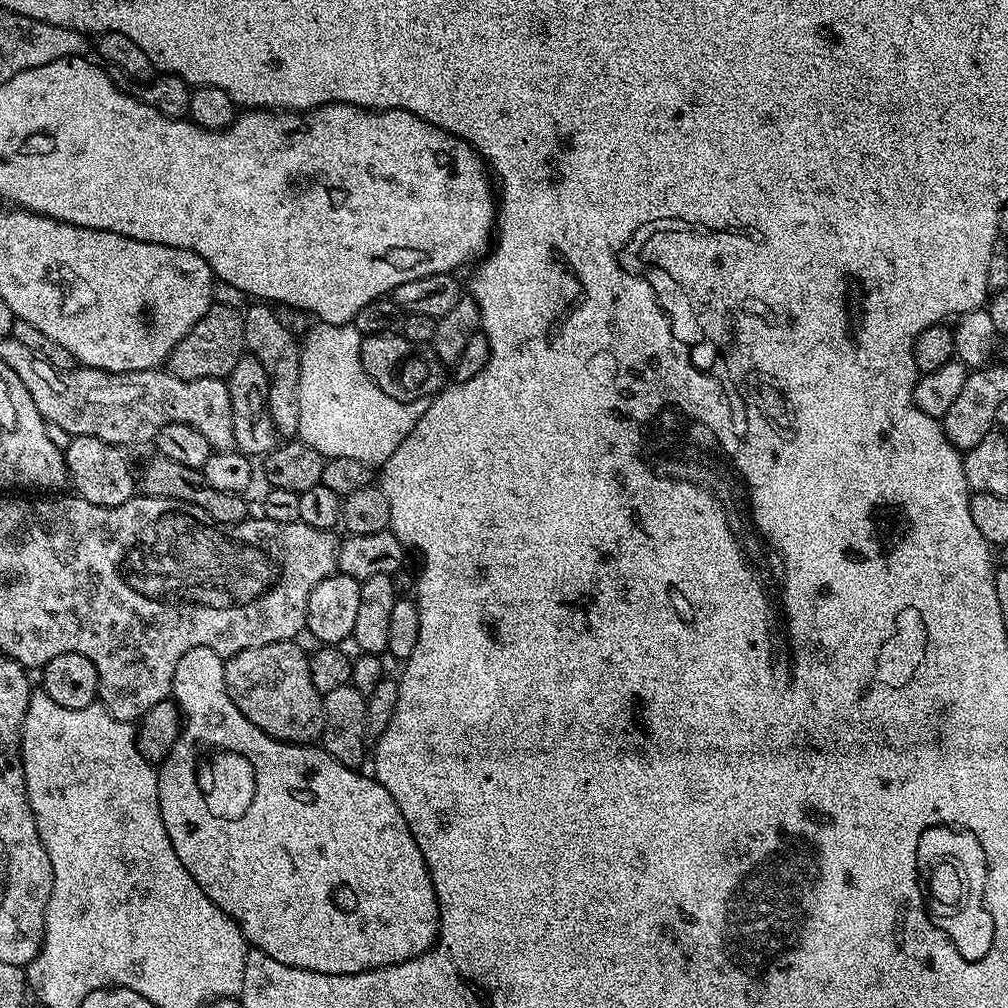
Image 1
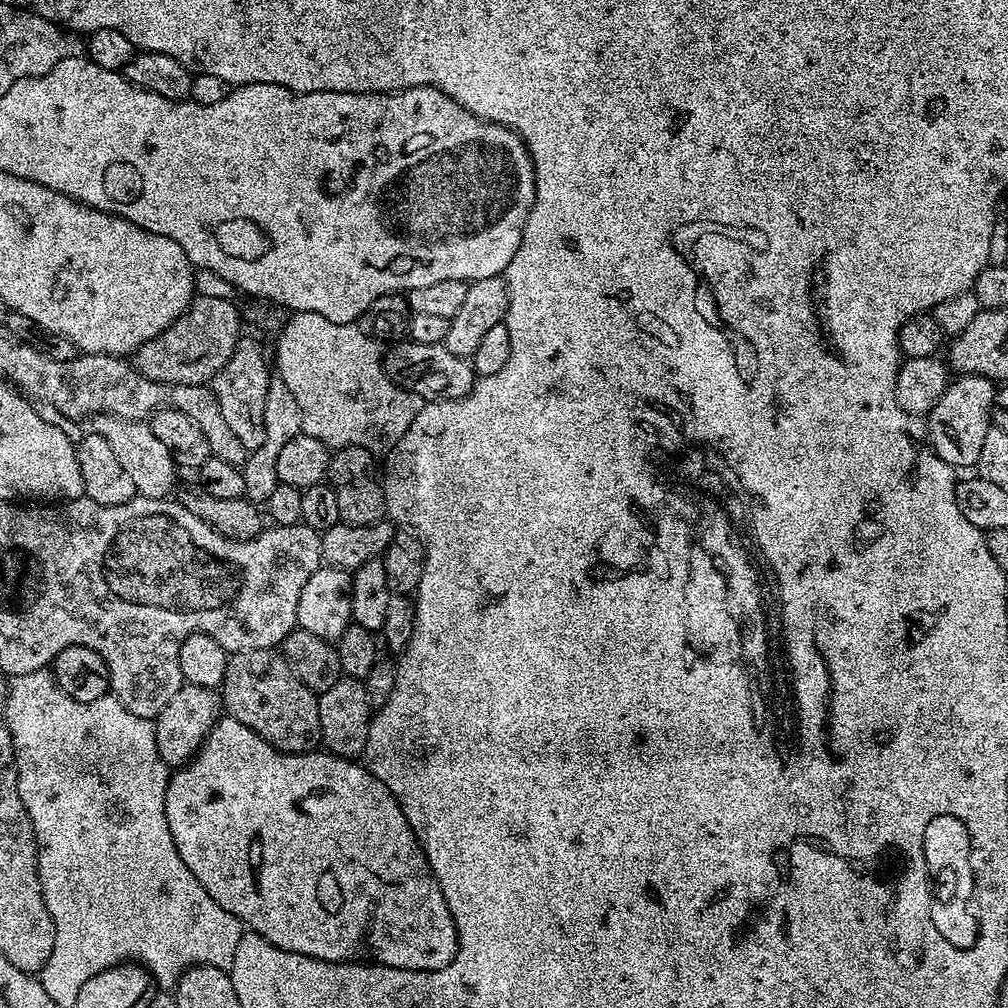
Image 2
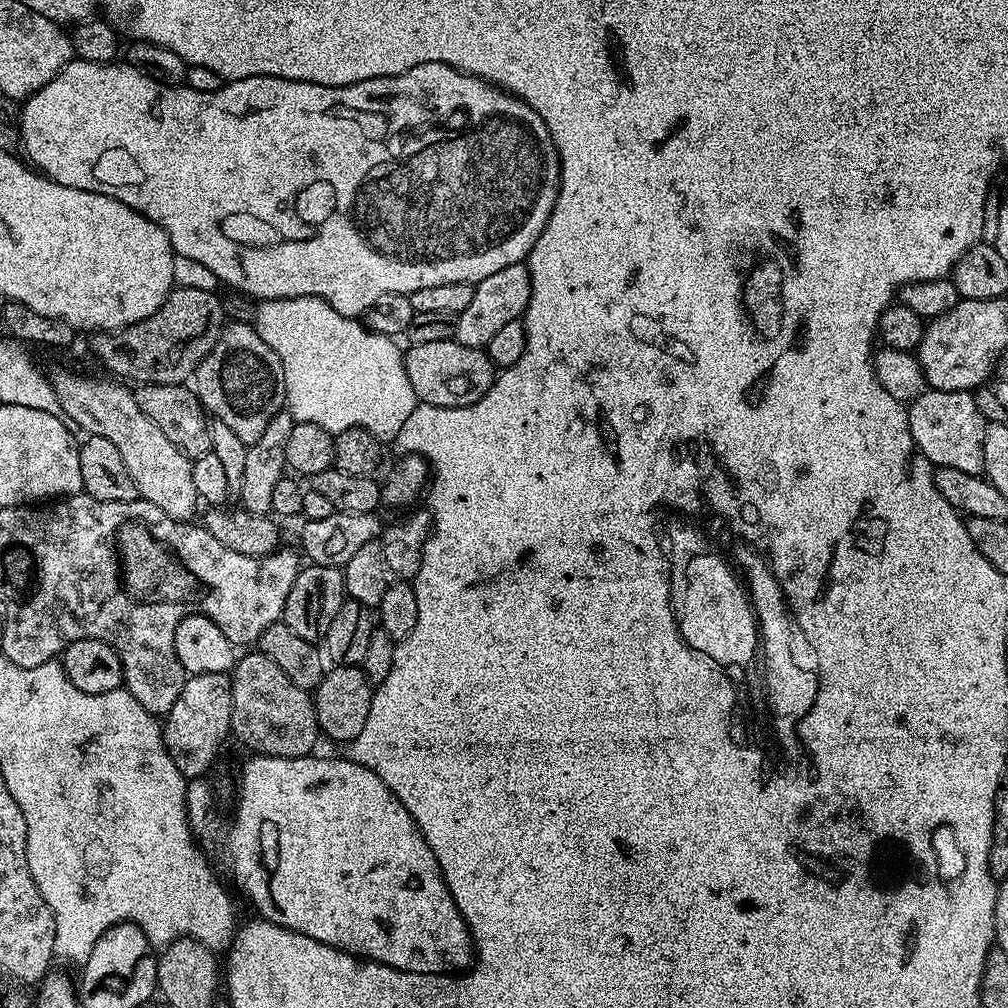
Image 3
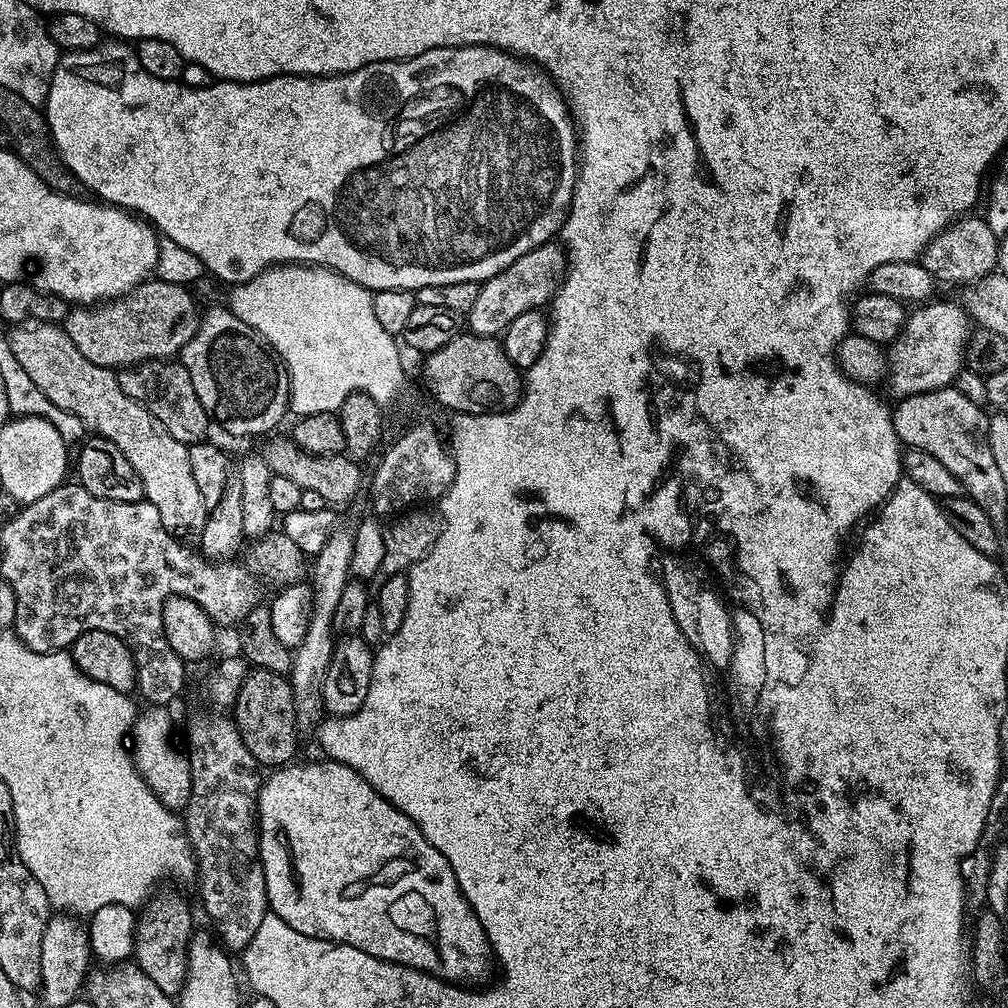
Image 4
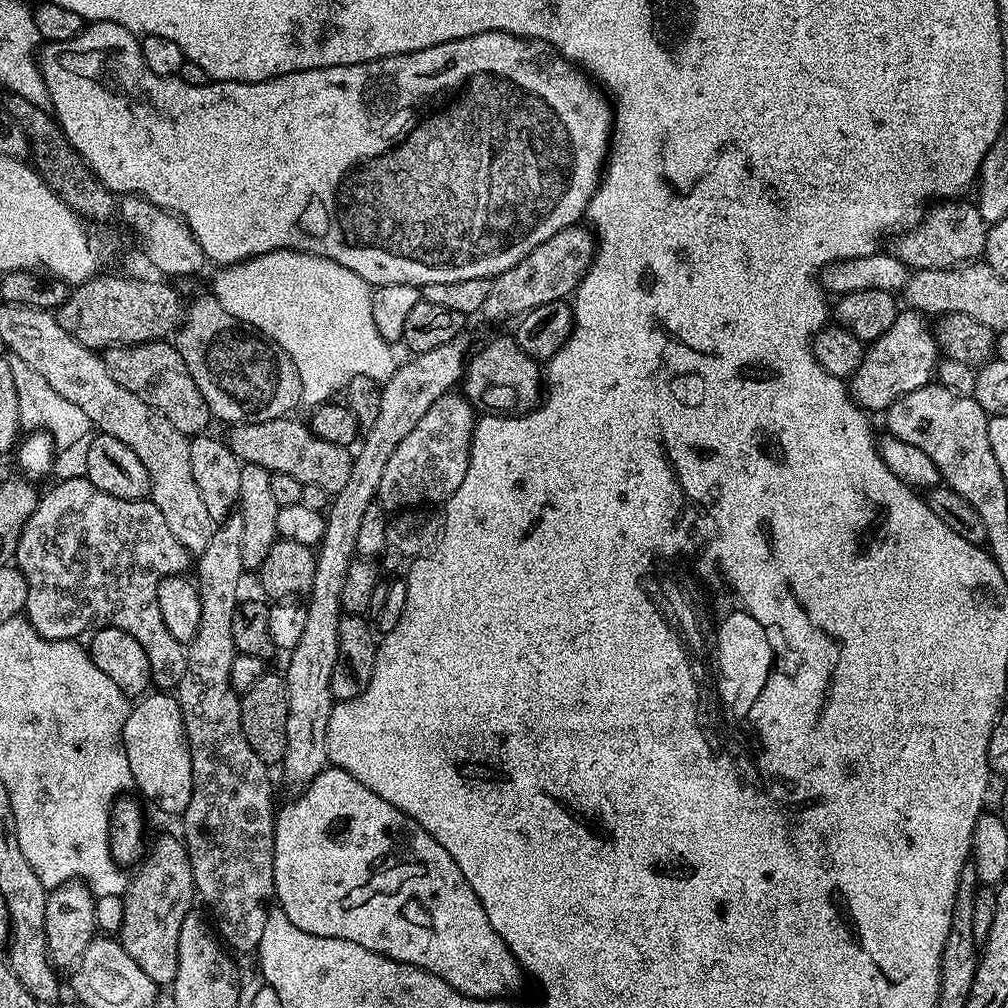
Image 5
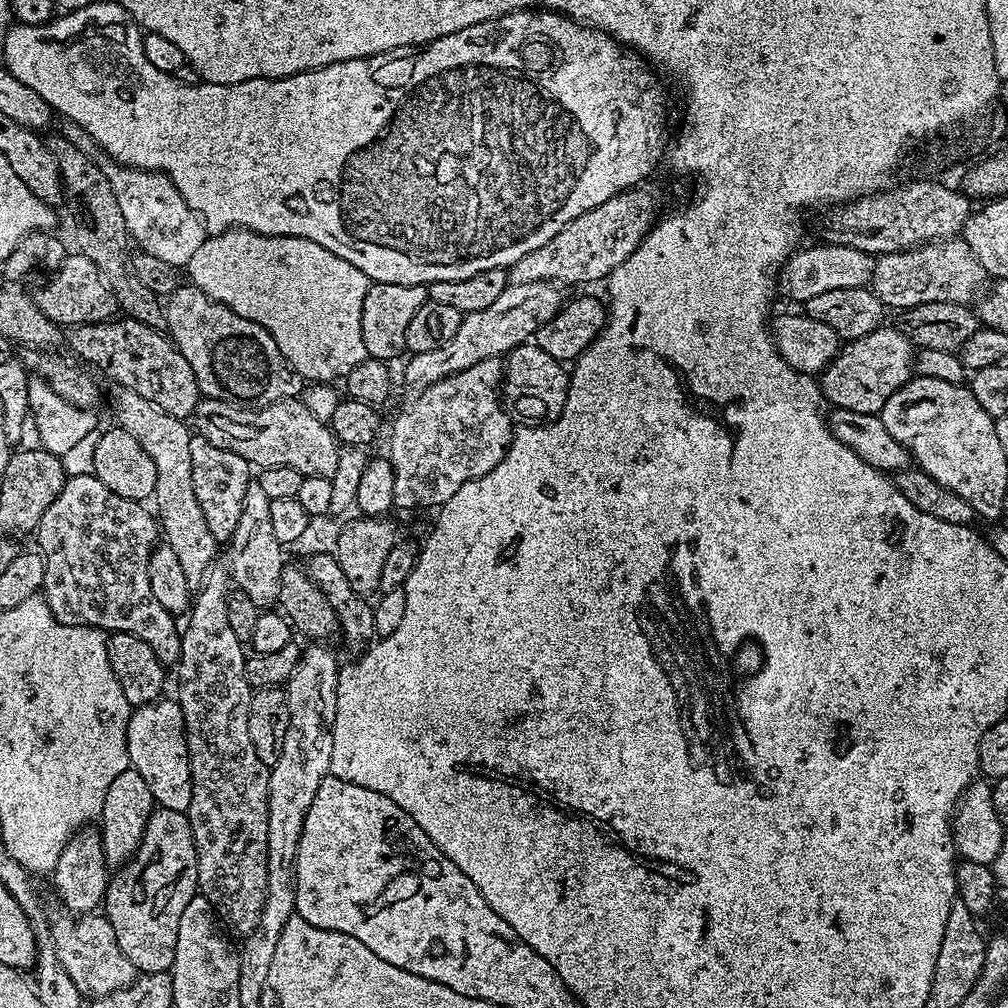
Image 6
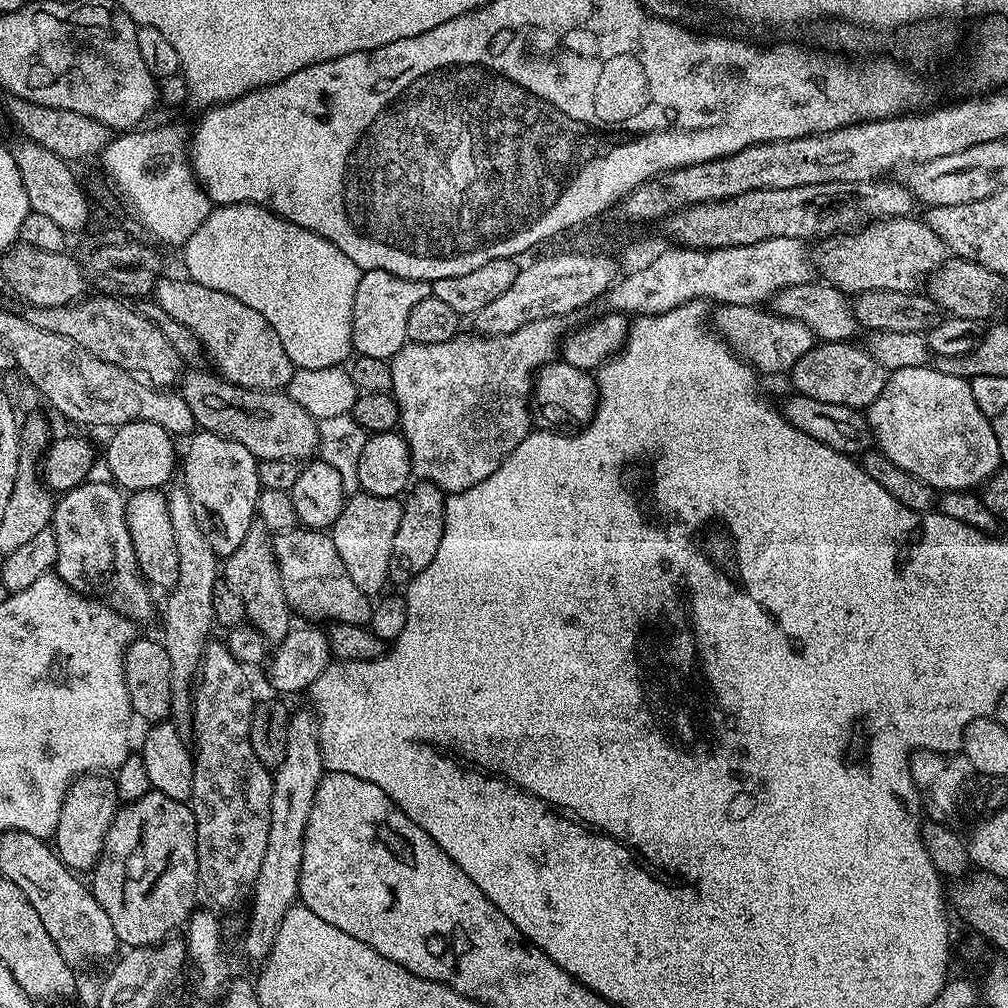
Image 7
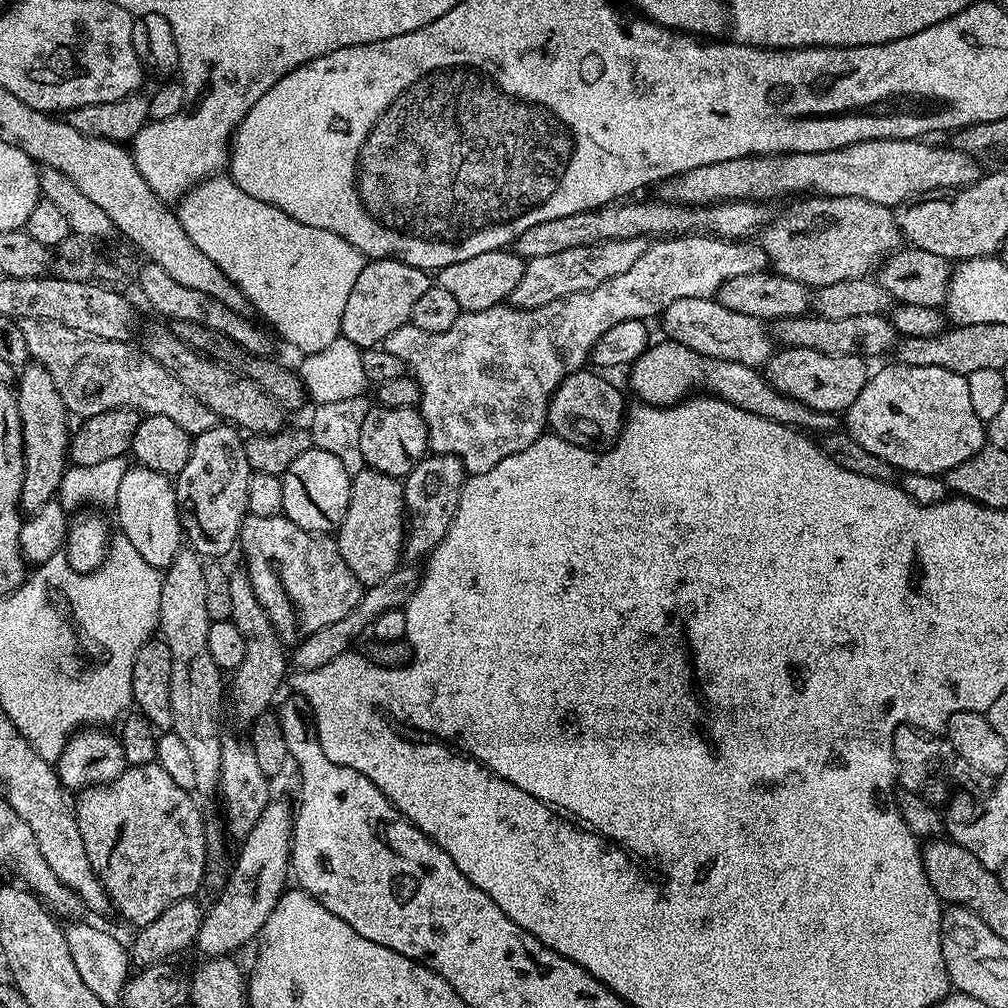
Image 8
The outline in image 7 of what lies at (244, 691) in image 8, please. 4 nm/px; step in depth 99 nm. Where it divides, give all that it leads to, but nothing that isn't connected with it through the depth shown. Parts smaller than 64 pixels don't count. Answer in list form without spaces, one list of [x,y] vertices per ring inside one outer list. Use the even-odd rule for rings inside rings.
[[[259,522],[253,523],[250,534],[246,534],[242,546],[238,546],[238,550],[234,550],[234,554],[230,554],[223,561],[222,580],[242,598],[247,623],[255,626],[269,645],[275,646],[282,642],[282,638],[286,638],[290,630],[290,609],[276,565],[272,542],[273,537],[265,530],[264,525]]]

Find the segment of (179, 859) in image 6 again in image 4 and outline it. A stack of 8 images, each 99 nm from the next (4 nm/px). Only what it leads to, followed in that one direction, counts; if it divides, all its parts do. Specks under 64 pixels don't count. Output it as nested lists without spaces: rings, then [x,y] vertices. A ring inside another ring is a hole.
[[[174,896],[158,900],[147,909],[149,912],[142,916],[136,925],[134,960],[137,960],[135,963],[138,968],[162,990],[163,994],[176,998],[187,980],[188,944],[194,933],[192,912]]]

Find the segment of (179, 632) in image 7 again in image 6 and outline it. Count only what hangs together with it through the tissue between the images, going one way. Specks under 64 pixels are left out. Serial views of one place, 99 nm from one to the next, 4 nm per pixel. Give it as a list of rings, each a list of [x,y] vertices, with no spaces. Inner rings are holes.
[[[117,387],[112,396],[112,408],[116,411],[115,423],[124,428],[138,442],[142,442],[142,450],[154,458],[154,466],[158,474],[155,511],[162,525],[163,539],[178,554],[178,562],[186,578],[192,585],[198,586],[204,581],[204,575],[213,564],[217,563],[216,548],[218,542],[214,534],[210,534],[210,526],[206,526],[206,518],[202,518],[202,506],[198,506],[198,497],[194,494],[194,478],[190,474],[190,442],[193,433],[179,416],[166,414],[162,406],[149,400],[143,400],[134,390]]]

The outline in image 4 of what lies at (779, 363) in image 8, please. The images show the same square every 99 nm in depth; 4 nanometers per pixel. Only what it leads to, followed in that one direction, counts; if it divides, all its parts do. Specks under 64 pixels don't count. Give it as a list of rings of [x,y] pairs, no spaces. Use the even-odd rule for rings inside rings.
[[[948,300],[925,303],[917,307],[917,312],[909,311],[904,321],[904,329],[899,338],[890,348],[890,385],[897,392],[897,397],[903,398],[933,392],[935,388],[947,388],[955,381],[956,377],[966,368],[968,345],[974,331],[973,321],[959,303],[951,304]]]

